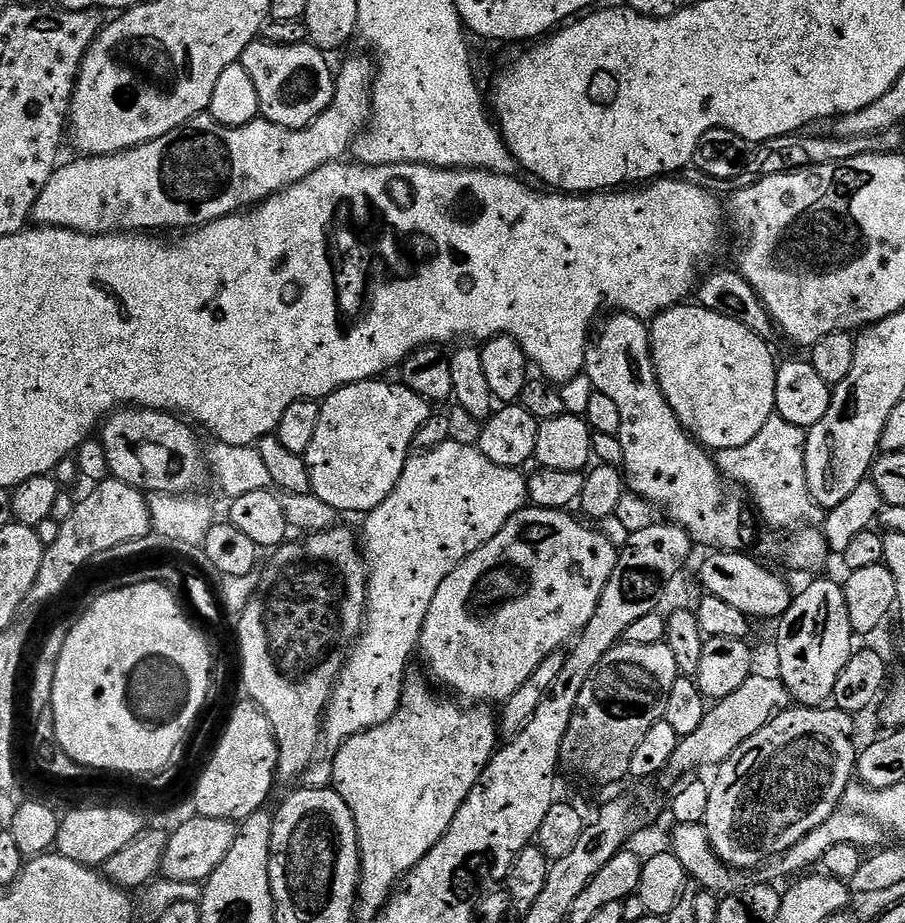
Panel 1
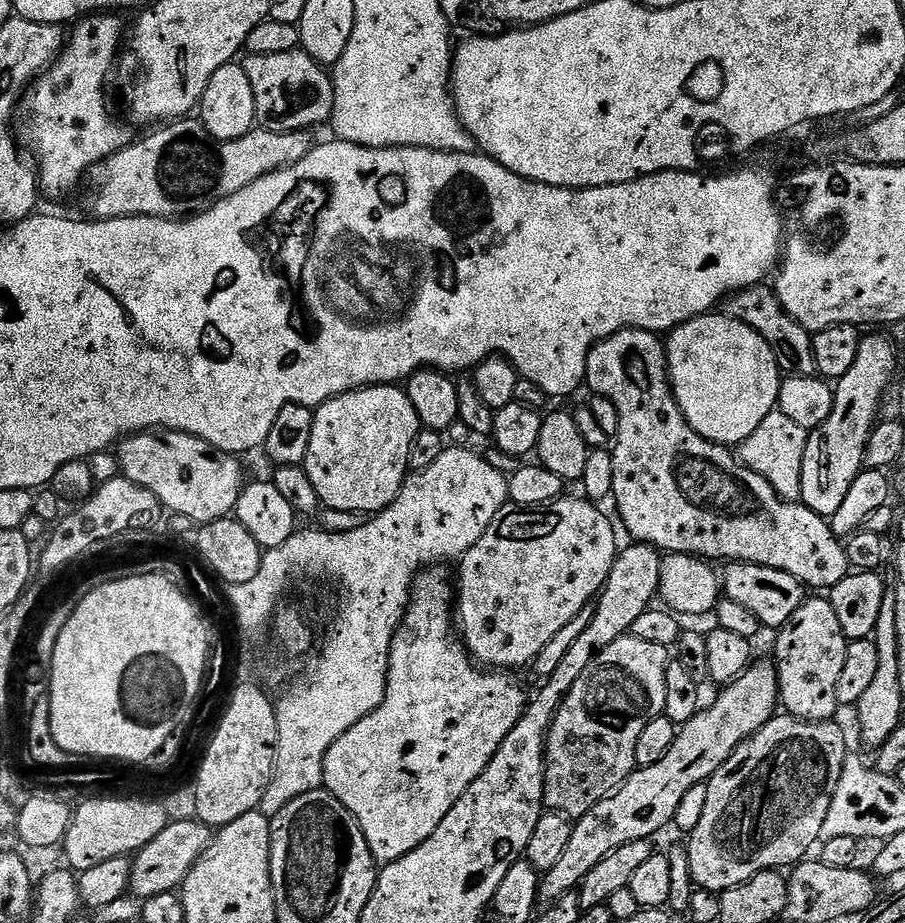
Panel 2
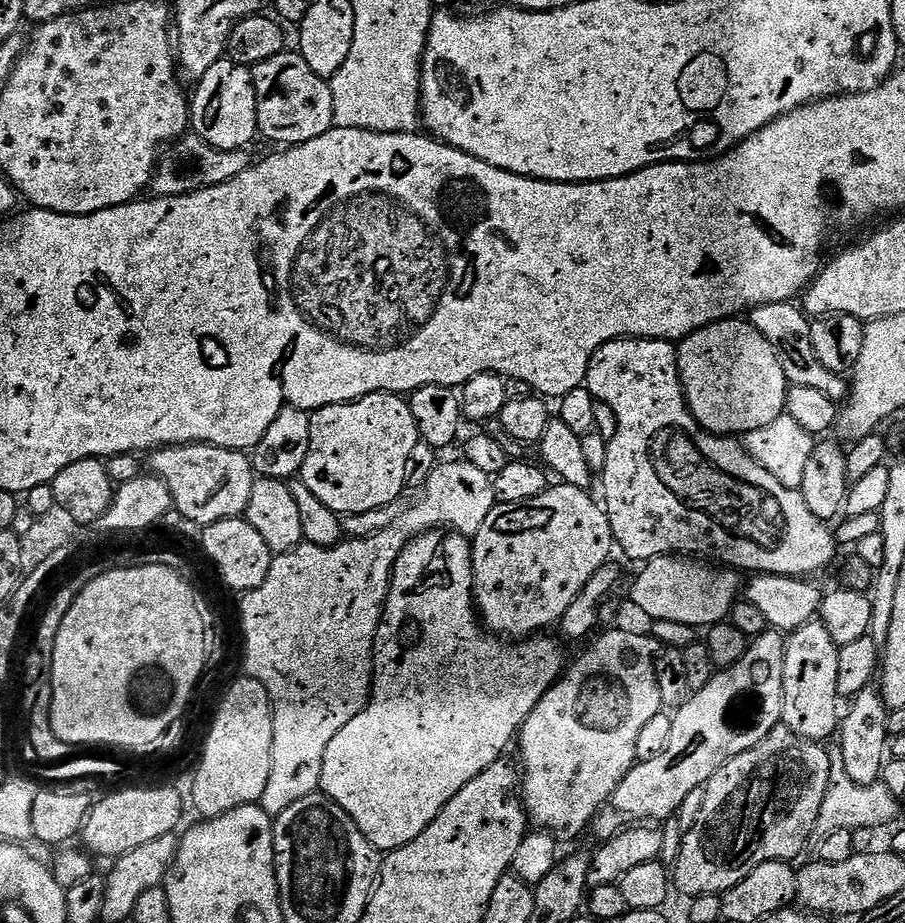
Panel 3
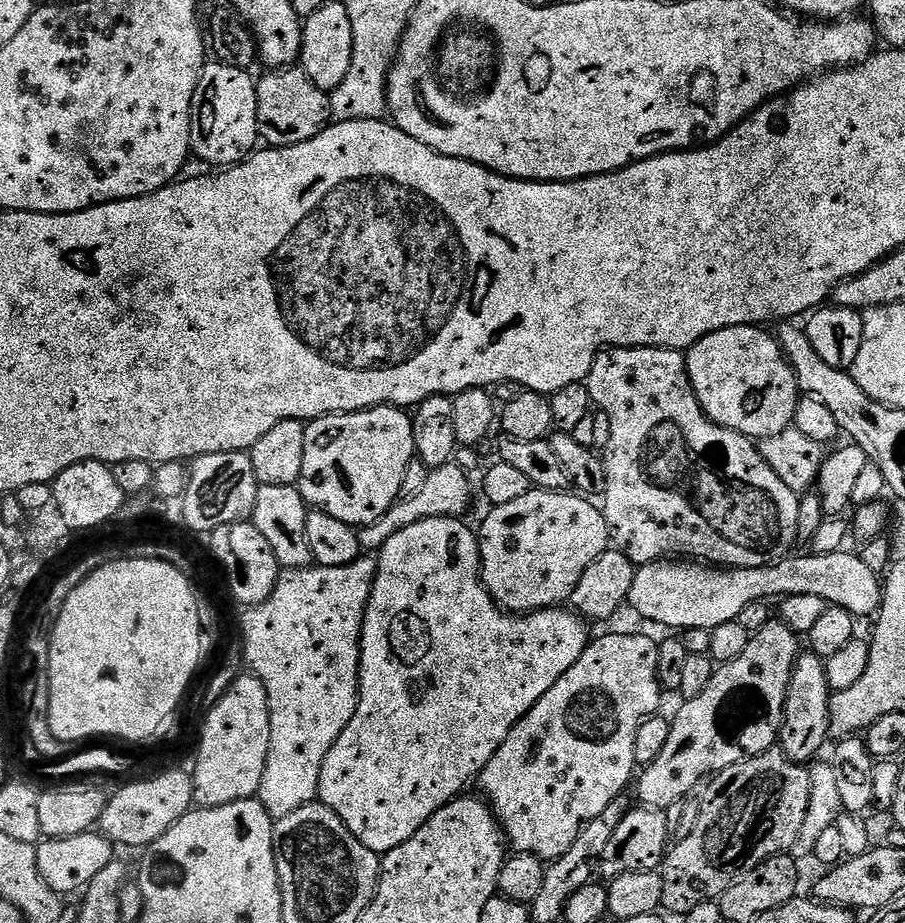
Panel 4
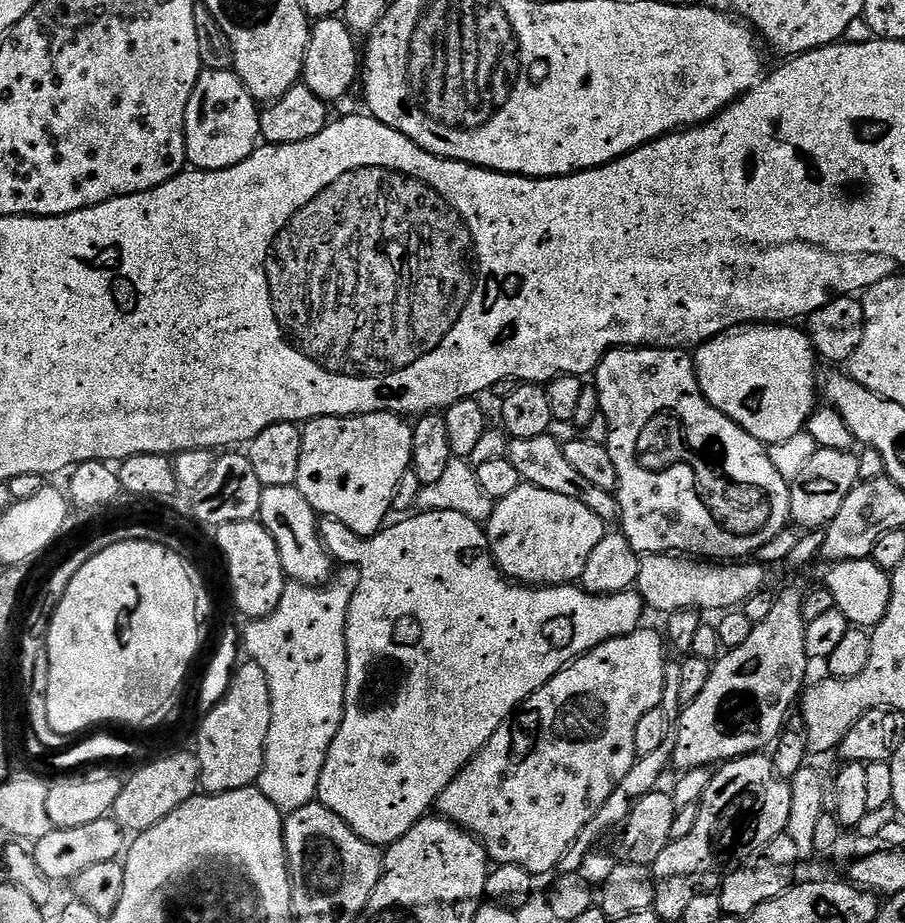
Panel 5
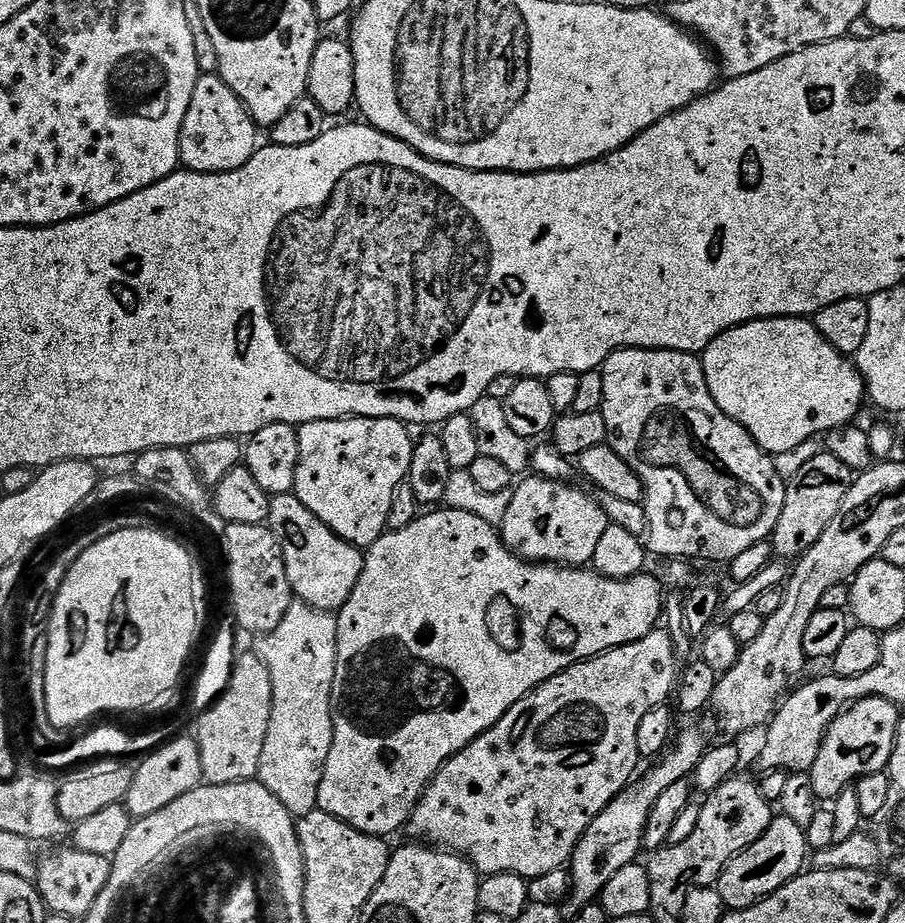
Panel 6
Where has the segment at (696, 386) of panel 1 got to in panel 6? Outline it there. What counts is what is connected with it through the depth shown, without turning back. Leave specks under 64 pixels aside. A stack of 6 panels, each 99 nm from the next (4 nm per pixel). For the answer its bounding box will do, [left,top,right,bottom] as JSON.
[702,316,866,457]

